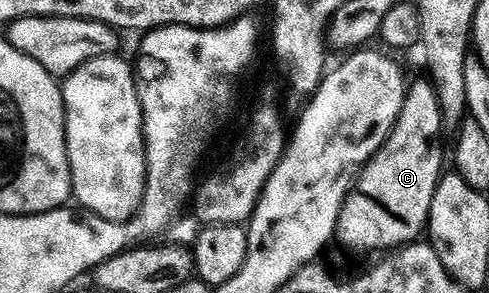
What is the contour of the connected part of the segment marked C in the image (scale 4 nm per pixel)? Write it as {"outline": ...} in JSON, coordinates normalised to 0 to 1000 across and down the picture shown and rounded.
{"outline":[[[877,266],[855,270],[836,287],[830,314],[830,341],[826,345],[826,372],[818,372],[818,399],[810,413],[810,427],[802,440],[802,454],[793,468],[793,481],[777,505],[773,519],[751,556],[738,597],[732,601],[728,648],[708,676],[708,696],[699,706],[699,724],[691,744],[691,775],[687,785],[687,816],[701,829],[716,857],[773,857],[771,863],[787,863],[804,857],[808,843],[828,843],[832,829],[843,829],[865,812],[867,792],[873,785],[879,758],[879,717],[883,713],[883,686],[892,672],[892,645],[896,621],[904,614],[908,573],[904,573],[904,352],[896,341],[900,311],[890,297]]]}

